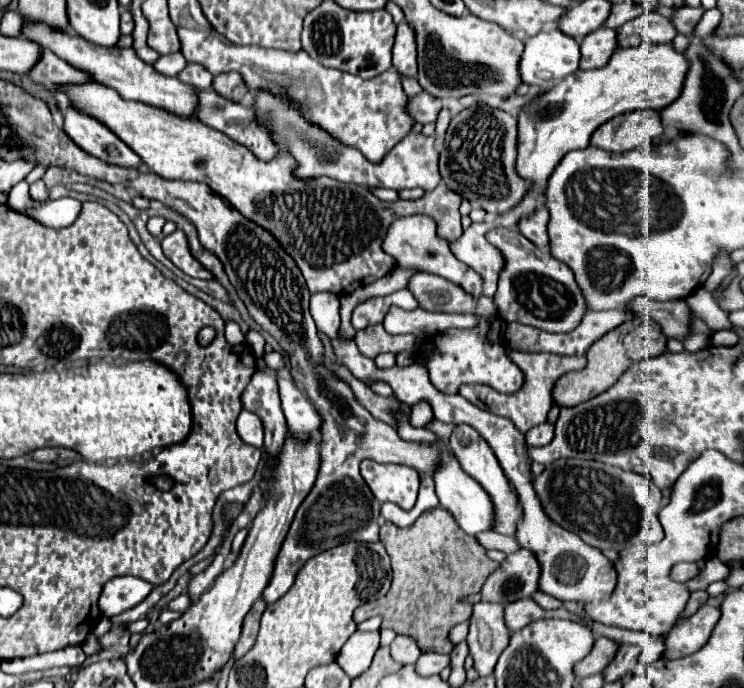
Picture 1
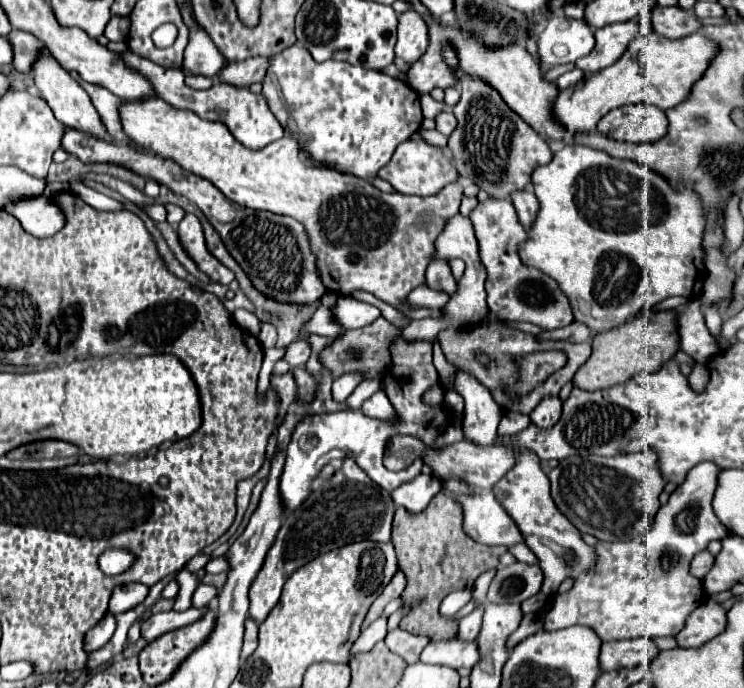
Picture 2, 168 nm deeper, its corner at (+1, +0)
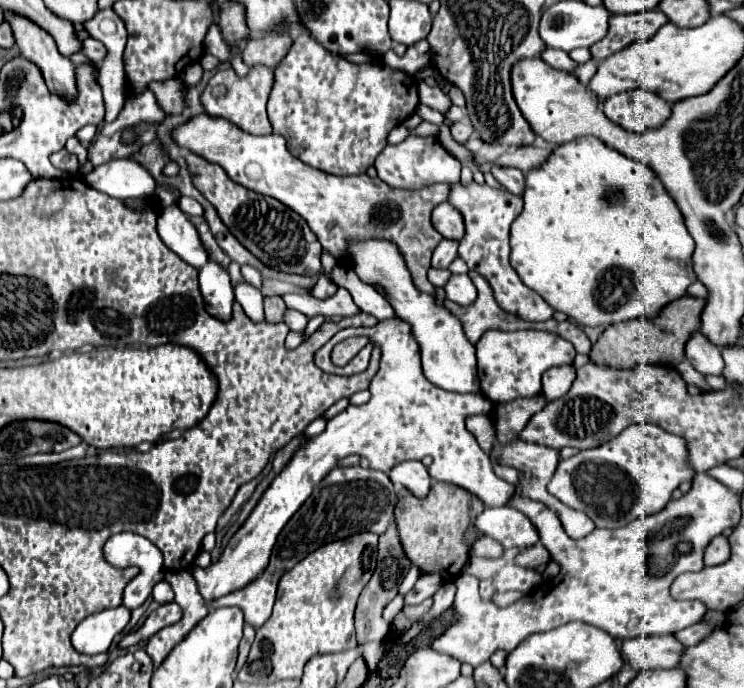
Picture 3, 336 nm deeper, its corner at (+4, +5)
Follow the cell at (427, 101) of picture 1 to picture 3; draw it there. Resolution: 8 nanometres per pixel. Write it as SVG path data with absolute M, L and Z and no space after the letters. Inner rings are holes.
M468 120L466 122L454 122L450 126L450 130L452 130L452 136L454 136L454 140L458 144L466 144L466 140L470 138L470 134L474 132L474 128L472 128L472 124Z

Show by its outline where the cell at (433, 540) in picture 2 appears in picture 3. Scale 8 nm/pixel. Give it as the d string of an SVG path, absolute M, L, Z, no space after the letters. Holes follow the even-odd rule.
M434 482L426 498L416 498L408 488L402 488L398 492L394 516L404 552L408 552L412 564L416 564L424 574L438 572L446 582L454 582L462 574L470 552L464 544L464 532L482 510L484 502L478 496L472 496L468 490L454 484Z

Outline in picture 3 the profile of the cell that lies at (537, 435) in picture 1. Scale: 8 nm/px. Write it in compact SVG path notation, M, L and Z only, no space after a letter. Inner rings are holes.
M574 364L554 366L554 368L546 370L542 376L542 392L544 392L544 396L548 396L548 400L556 400L556 398L564 396L564 392L570 390L574 380L576 380Z

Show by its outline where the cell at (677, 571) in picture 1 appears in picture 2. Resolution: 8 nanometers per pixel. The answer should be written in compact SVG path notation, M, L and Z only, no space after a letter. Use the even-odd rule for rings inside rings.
M701 551L691 559L689 569L691 569L691 575L695 575L697 579L703 579L707 575L707 571L711 569L711 565L713 565L713 555L707 551Z

